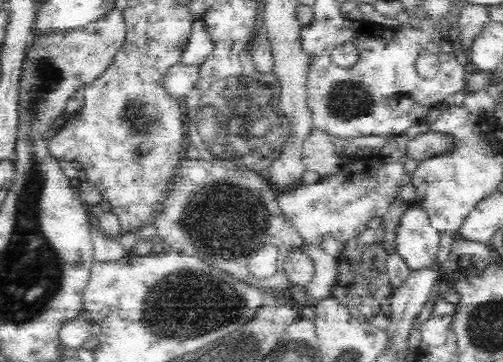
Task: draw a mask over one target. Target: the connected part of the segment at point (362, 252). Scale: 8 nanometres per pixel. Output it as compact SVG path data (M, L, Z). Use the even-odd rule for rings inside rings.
M355 240L345 245L344 256L340 262L339 280L332 289L335 292L333 297L344 304L359 320L370 321L379 310L379 306L392 297L393 291L386 273L387 259L387 253L383 251L382 245L361 247Z

